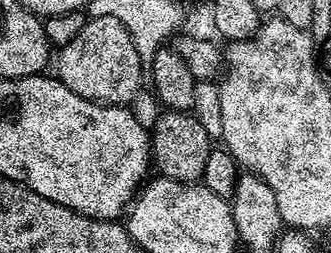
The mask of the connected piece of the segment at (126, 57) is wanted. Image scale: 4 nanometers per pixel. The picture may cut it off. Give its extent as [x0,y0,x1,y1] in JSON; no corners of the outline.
[56,16,144,106]

